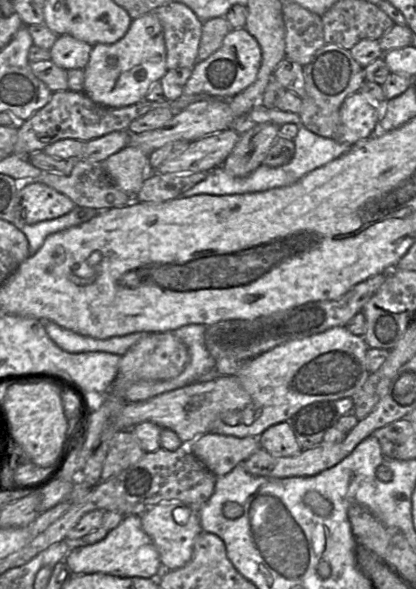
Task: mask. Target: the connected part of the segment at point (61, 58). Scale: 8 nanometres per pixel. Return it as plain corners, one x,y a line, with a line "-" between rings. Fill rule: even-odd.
69,34
58,35
49,49
51,61
65,69
84,69
90,58
93,46
80,41

